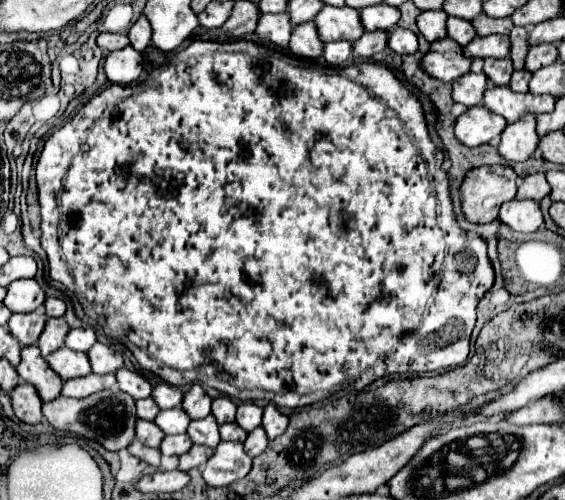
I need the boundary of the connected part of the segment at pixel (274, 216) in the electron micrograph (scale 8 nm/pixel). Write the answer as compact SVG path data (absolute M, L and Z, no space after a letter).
M246 40L226 44L192 42L168 62L164 76L152 86L134 92L126 92L126 86L104 88L46 140L36 166L36 184L42 214L42 248L48 254L50 278L72 290L82 308L86 306L92 314L96 312L103 318L105 334L110 329L111 335L112 330L142 368L150 362L150 354L170 368L180 368L180 372L198 370L206 376L220 376L220 384L248 390L248 400L266 398L280 408L296 406L300 404L298 400L306 404L318 400L318 396L304 396L304 392L328 392L328 388L334 392L340 390L340 384L360 392L386 374L436 372L464 364L470 352L468 340L476 322L476 306L492 288L494 270L486 256L486 242L478 236L468 236L456 224L448 196L448 174L442 170L444 154L428 136L418 98L382 64L362 62L324 74L322 70L292 66L282 54L272 54L264 46Z

